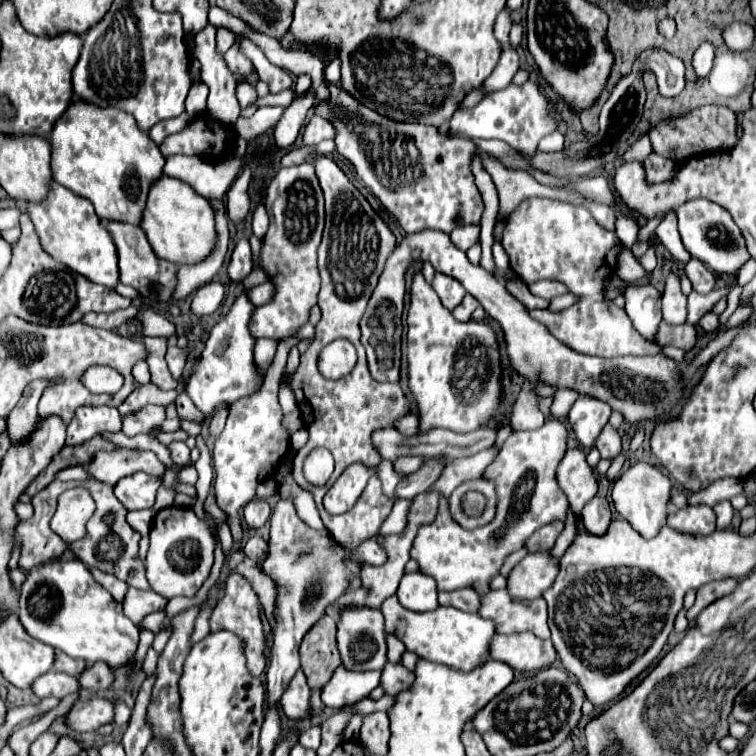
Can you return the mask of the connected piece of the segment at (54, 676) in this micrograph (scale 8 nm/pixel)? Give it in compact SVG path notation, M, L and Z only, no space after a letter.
M51 671L51 673L45 673L43 677L39 677L39 681L35 681L35 685L31 689L39 699L43 699L43 697L63 699L63 697L67 697L71 693L77 693L81 689L81 685L71 675Z

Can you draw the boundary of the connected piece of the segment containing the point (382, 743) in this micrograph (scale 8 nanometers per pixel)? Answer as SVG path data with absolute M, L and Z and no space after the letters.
M375 711L371 715L365 715L359 737L367 745L371 755L387 755L387 751L389 751L389 745L387 745L389 743L387 713Z

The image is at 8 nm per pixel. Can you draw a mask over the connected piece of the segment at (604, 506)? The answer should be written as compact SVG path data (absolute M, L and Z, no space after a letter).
M595 495L581 511L581 521L585 529L593 535L603 535L611 521L611 507L605 497Z

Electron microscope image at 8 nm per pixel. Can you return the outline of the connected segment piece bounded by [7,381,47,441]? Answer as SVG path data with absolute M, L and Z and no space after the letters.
M31 381L15 405L15 409L7 417L7 431L11 441L23 441L31 429L37 425L37 403L41 399L43 389L47 387L47 381Z

